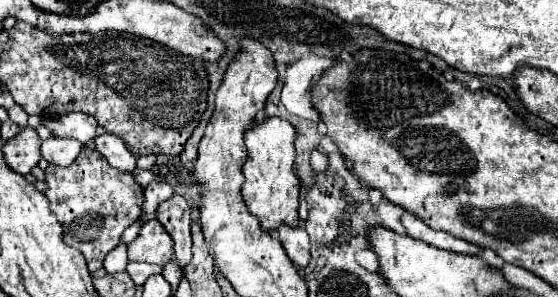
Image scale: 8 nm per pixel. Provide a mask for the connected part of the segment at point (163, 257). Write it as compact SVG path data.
M152 218L146 222L134 242L128 244L128 260L130 262L150 262L150 264L166 264L174 256L170 234L166 228Z

